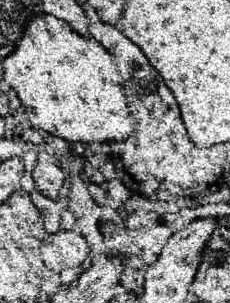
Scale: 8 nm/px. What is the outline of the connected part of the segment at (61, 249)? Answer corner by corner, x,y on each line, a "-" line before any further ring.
60,231
46,237
40,247
40,261
52,271
60,273
62,269
76,269
88,255
86,241
74,231

